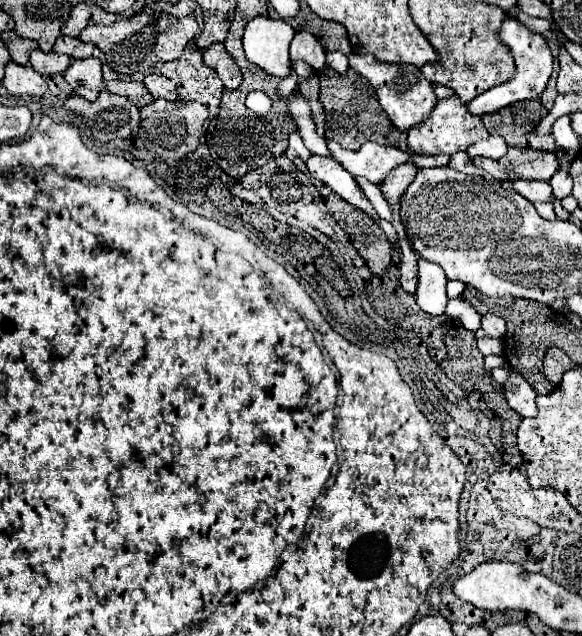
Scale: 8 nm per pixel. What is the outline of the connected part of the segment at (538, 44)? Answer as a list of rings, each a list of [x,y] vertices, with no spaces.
[[[505,18],[499,36],[501,36],[501,42],[507,44],[507,46],[511,48],[511,52],[513,52],[515,66],[517,66],[517,74],[515,74],[509,82],[505,82],[505,84],[501,84],[501,86],[495,86],[495,88],[491,88],[491,90],[479,94],[475,100],[469,102],[467,108],[469,108],[473,114],[479,114],[479,116],[491,114],[491,112],[501,110],[503,106],[513,104],[513,102],[519,102],[519,100],[539,98],[541,92],[545,90],[547,80],[549,80],[549,76],[551,76],[551,70],[553,70],[553,54],[551,54],[549,44],[547,44],[547,40],[545,40],[543,36],[539,36],[539,34],[527,30],[525,26],[521,26],[521,24],[519,24],[517,20],[513,20],[513,18]]]

